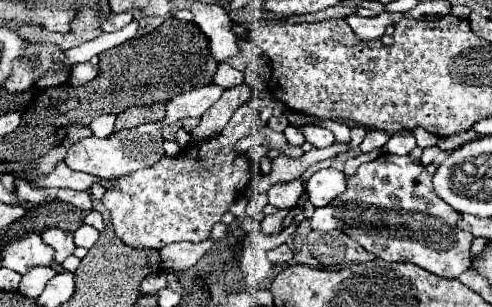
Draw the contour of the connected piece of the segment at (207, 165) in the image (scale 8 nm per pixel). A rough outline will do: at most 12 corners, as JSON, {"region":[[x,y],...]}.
{"region":[[256,92],[212,140],[116,178],[102,198],[136,248],[202,242],[250,188],[234,148],[274,112]]}

